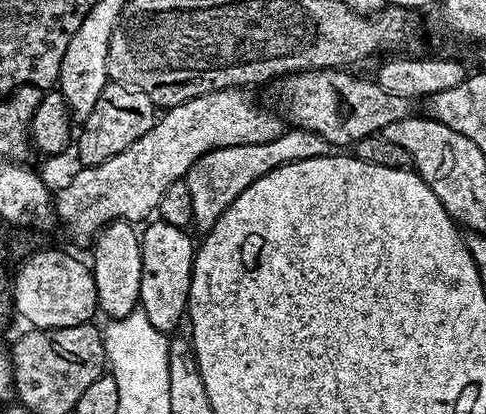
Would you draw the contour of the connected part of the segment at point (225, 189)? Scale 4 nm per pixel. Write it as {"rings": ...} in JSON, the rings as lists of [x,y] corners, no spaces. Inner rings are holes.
{"rings":[[[299,128],[285,129],[284,133],[266,144],[242,144],[211,150],[188,169],[186,181],[190,188],[190,200],[194,200],[193,223],[197,227],[200,225],[201,231],[211,230],[212,225],[222,216],[222,212],[226,212],[226,208],[230,208],[230,204],[238,200],[238,196],[242,196],[242,192],[246,192],[246,188],[254,184],[254,180],[266,176],[266,172],[303,158],[321,158],[333,153],[333,150],[332,143],[318,136],[318,132]]]}

